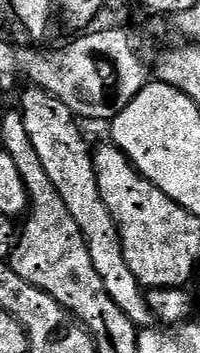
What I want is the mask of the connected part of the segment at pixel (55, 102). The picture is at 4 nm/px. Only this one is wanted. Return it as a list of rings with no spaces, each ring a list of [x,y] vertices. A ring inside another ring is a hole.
[[[34,86],[25,88],[22,89],[23,97],[17,104],[17,110],[23,115],[25,131],[33,141],[33,147],[37,150],[45,174],[49,174],[57,194],[61,194],[61,202],[65,202],[73,222],[77,222],[81,238],[85,238],[89,259],[93,261],[93,270],[97,270],[97,275],[101,277],[109,298],[117,302],[121,311],[135,323],[136,329],[152,327],[153,317],[147,305],[144,289],[137,282],[137,278],[133,278],[129,262],[125,262],[121,234],[117,230],[117,224],[113,222],[113,214],[109,214],[109,206],[105,206],[101,198],[101,190],[97,186],[97,174],[91,161],[93,148],[92,145],[87,145],[87,140],[79,129],[80,121],[75,112],[69,110],[65,102],[61,102],[61,98],[53,98],[53,94]]]

